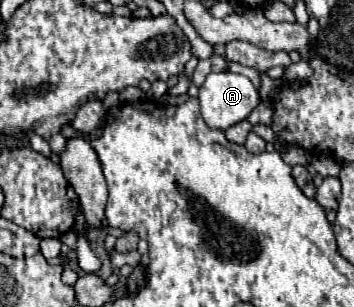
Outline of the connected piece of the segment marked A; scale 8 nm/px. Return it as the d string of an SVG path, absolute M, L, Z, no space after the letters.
M211 72L203 86L199 88L199 102L201 102L201 116L209 128L227 130L229 126L245 120L255 106L259 104L259 90L253 86L253 82L243 74L233 72Z

